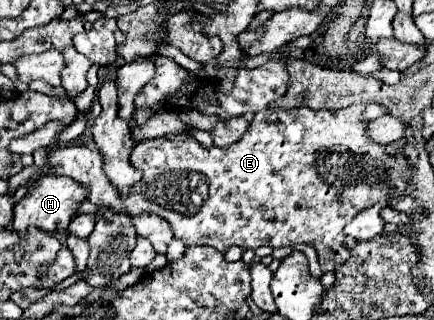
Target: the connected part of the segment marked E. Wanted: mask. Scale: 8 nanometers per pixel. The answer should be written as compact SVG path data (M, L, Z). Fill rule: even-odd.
M352 104L352 106L346 106L346 108L340 108L340 110L310 110L306 106L302 108L294 108L294 110L262 110L254 116L250 128L246 130L246 134L236 142L236 144L230 144L230 146L210 146L210 148L204 148L200 142L196 142L192 136L188 134L180 134L180 136L162 136L162 138L154 138L154 140L144 140L140 144L134 146L132 150L132 156L130 156L130 164L142 172L142 180L134 184L134 190L130 190L130 194L126 194L126 198L122 198L122 194L118 194L118 190L114 190L114 186L110 186L110 180L106 178L104 170L102 170L102 154L98 154L96 150L90 150L86 146L66 146L66 148L58 148L54 152L48 154L48 164L54 166L54 176L70 176L72 180L76 180L80 186L86 186L86 190L90 192L88 194L88 200L100 208L110 208L114 212L120 212L120 214L126 214L126 216L138 216L138 214L156 214L164 220L170 222L172 230L174 230L174 236L180 238L186 246L198 246L198 244L204 244L204 246L212 246L216 248L218 252L226 252L230 246L242 246L244 250L246 248L258 248L258 246L272 246L272 248L282 248L282 246L290 246L290 244L308 244L308 246L314 246L316 252L318 252L318 258L320 258L320 268L322 272L336 272L348 258L350 258L350 250L356 246L356 240L354 238L346 238L344 234L344 226L362 210L362 208L368 208L368 206L374 206L378 204L382 198L386 198L388 202L396 200L396 198L402 198L402 196L408 196L410 192L410 178L414 174L414 168L410 166L410 162L406 160L406 154L404 150L400 148L396 154L388 154L386 152L386 144L378 144L374 142L366 132L368 132L368 120L362 118L366 106L362 104Z

